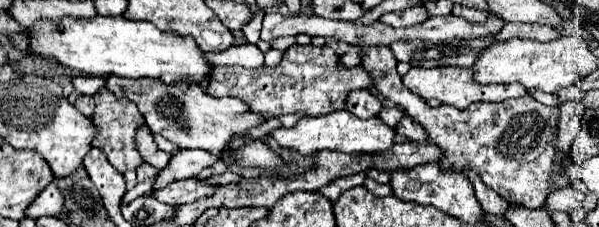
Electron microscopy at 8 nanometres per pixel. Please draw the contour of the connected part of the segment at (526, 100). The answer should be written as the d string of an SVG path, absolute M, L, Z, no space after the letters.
M357 45L361 49L361 65L373 77L373 87L393 99L409 117L421 123L427 131L427 139L439 145L445 153L441 167L461 171L465 165L477 171L485 185L491 187L507 203L519 203L529 209L543 207L551 185L551 171L555 171L555 141L559 109L547 107L525 95L503 103L473 103L459 111L451 105L429 107L421 97L403 87L395 69L397 59L385 45Z

